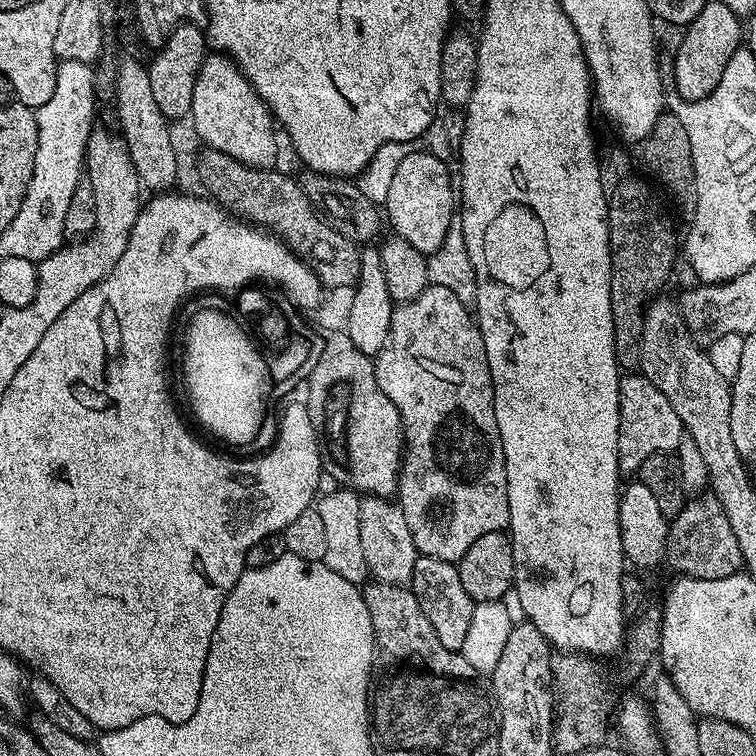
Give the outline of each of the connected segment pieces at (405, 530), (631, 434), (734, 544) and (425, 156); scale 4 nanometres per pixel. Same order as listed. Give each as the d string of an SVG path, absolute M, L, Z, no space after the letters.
M365 495L360 501L360 521L362 554L369 573L382 584L411 585L418 553L414 534L410 534L410 526L406 526L406 514L399 503L387 496Z
M624 374L620 378L620 437L618 458L621 473L639 473L642 462L659 452L675 453L680 439L686 434L684 424L674 414L670 398L642 374Z
M712 494L689 499L682 511L671 517L668 525L668 545L664 554L666 564L669 564L676 574L692 576L695 580L735 576L744 568L744 555L738 546L738 538L734 538L734 530L722 506Z
M426 150L411 152L402 158L390 186L384 190L384 214L392 224L395 235L403 237L424 255L431 255L442 244L449 222L456 210L454 178L447 161L436 158Z

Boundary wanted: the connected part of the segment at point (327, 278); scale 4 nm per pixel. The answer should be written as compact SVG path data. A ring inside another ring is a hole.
M210 147L196 160L196 176L207 195L215 200L225 212L277 236L290 251L314 270L325 289L351 289L359 278L361 249L350 238L333 226L331 220L317 214L318 209L304 192L294 175L276 172L272 168L251 168L230 154Z

